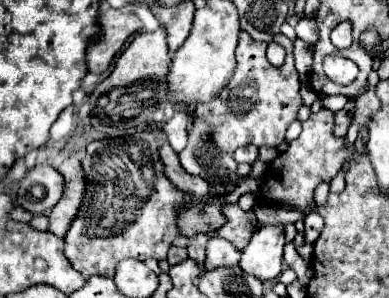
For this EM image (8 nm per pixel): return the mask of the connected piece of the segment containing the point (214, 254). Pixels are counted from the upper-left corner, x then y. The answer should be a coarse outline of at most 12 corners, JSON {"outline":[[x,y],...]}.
{"outline":[[214,236],[206,244],[206,270],[240,262],[240,250]]}

